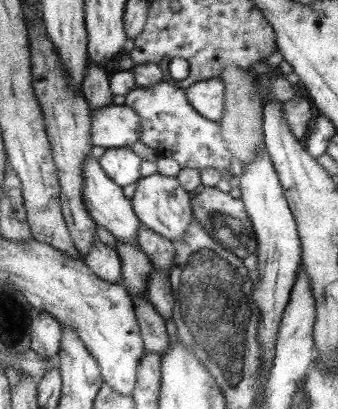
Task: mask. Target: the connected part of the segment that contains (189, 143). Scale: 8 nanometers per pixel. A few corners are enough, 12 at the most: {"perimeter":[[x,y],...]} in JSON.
{"perimeter":[[166,81],[125,99],[141,141],[181,168],[230,180],[221,126]]}

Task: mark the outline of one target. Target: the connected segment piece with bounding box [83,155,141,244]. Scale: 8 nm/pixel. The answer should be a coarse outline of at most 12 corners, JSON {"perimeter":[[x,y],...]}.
{"perimeter":[[92,155],[83,199],[92,220],[117,242],[137,244],[141,225]]}

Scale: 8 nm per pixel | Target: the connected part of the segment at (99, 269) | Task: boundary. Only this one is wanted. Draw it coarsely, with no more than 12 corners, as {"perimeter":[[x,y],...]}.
{"perimeter":[[95,240],[84,262],[101,280],[123,283],[118,253]]}

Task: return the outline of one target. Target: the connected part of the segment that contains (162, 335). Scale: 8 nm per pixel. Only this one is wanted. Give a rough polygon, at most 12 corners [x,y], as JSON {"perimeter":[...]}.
{"perimeter":[[140,295],[135,306],[145,350],[162,357],[168,350],[165,320]]}

